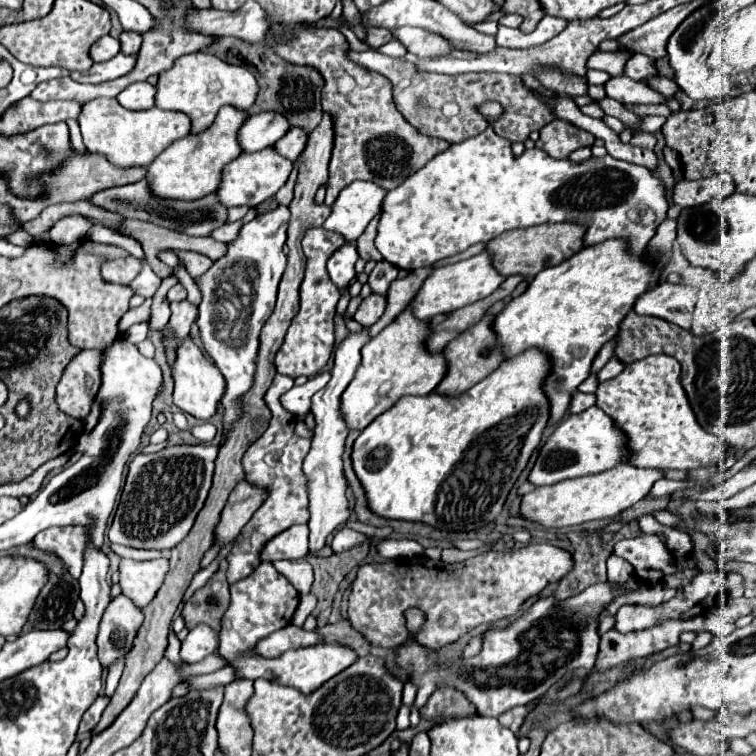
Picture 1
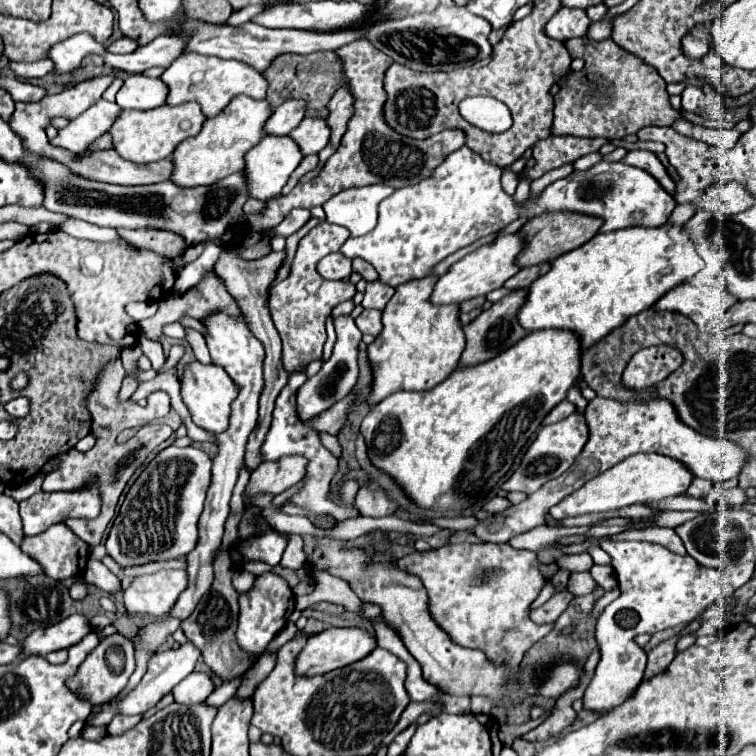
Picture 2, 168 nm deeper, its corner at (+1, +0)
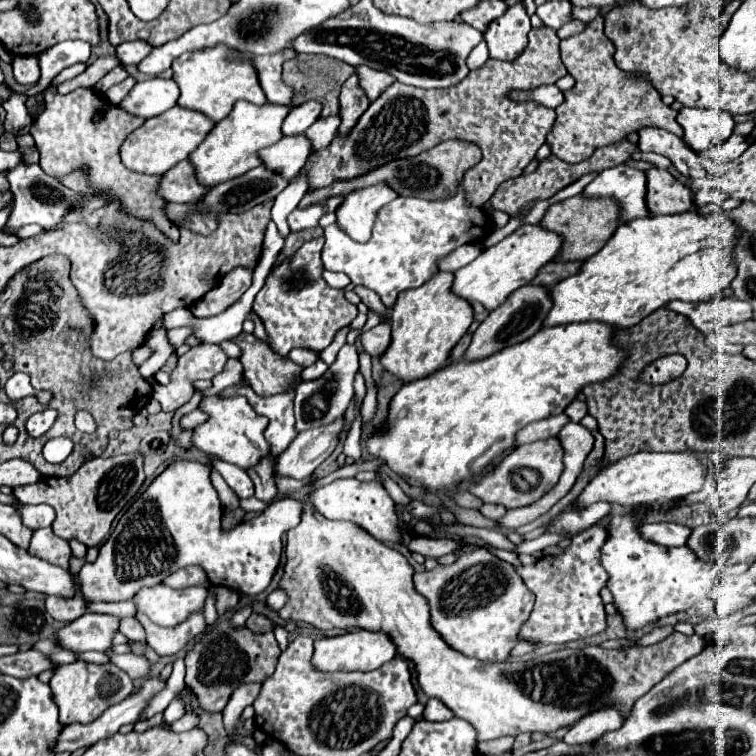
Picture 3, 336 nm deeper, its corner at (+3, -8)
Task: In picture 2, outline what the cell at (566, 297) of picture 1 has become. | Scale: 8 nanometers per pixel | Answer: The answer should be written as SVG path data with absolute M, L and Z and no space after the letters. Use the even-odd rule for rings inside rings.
M666 223L660 227L626 227L618 231L598 233L586 245L554 259L552 269L530 285L528 301L518 313L518 321L526 331L572 329L580 335L586 349L608 335L614 327L622 325L630 315L638 315L644 309L650 309L662 295L682 285L686 279L703 272L705 266L706 262L698 257L692 239L680 225Z

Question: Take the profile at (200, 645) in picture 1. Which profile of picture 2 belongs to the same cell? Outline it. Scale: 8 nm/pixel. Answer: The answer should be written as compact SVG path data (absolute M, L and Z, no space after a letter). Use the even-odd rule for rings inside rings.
M186 643L178 649L168 649L168 651L160 651L156 653L150 661L148 661L148 671L146 675L142 677L142 681L132 689L128 691L118 703L104 703L104 707L100 709L98 715L90 715L86 719L86 725L102 725L106 727L110 723L110 719L114 719L116 715L140 715L140 713L146 713L148 709L152 709L166 693L170 693L174 689L174 685L178 685L184 677L188 677L192 671L194 671L194 665L198 661L198 655L200 651L192 645L192 643Z

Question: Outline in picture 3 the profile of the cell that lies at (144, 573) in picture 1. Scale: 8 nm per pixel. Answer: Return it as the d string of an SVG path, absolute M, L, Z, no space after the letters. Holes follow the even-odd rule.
M166 585L146 587L134 595L134 605L138 613L146 615L150 621L162 627L174 627L182 623L192 611L204 607L206 587L186 587L170 589Z

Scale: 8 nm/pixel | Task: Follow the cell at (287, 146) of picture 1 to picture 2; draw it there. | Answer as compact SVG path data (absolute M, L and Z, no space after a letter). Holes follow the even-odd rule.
M306 117L292 133L290 137L300 145L304 155L320 153L326 143L330 141L330 127L326 119L320 117Z

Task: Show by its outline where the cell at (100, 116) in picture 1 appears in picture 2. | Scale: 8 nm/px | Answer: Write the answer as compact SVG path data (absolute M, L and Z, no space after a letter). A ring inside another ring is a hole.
M182 103L176 107L162 105L158 109L148 109L148 111L132 111L124 109L120 119L112 125L108 131L114 139L114 149L118 155L126 161L132 163L152 163L152 161L162 161L174 153L178 143L182 143L188 137L194 137L200 133L206 117L198 103ZM186 123L186 125L184 125Z

